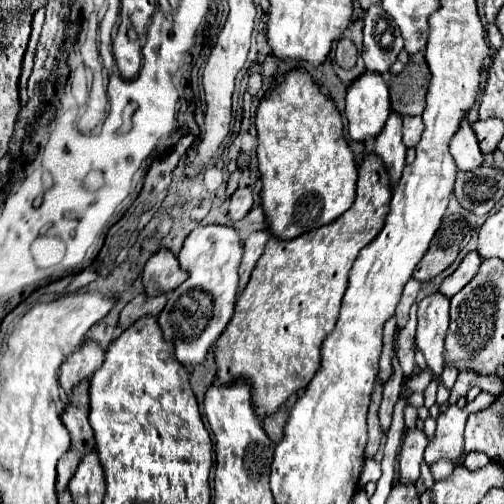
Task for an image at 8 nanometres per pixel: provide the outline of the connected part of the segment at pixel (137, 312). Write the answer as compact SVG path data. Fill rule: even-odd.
M159 294L155 298L151 296L135 296L123 310L119 316L119 326L125 330L129 328L137 318L141 316L157 316L167 304L167 294ZM123 320L123 322L121 322Z

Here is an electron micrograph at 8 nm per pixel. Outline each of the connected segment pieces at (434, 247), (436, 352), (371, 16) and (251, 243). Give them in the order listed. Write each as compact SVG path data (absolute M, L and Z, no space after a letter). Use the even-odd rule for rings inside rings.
M461 214L443 218L443 226L439 228L435 242L431 242L431 250L427 250L427 254L415 268L413 278L419 282L427 282L437 274L441 274L455 262L457 254L461 252L461 248L467 246L469 240L471 240L471 228L467 226L467 220Z
M435 292L419 302L417 346L435 376L443 372L443 338L449 326L451 298Z
M381 6L367 8L361 52L365 68L385 74L401 50L403 38L395 26L395 20Z
M257 230L257 232L253 232L253 234L245 240L245 244L243 244L245 254L243 254L243 262L241 262L241 266L239 266L239 278L243 278L243 288L247 286L247 282L249 282L249 278L251 278L251 272L253 272L253 268L257 266L259 258L263 256L263 250L265 250L267 240L269 240L267 230Z

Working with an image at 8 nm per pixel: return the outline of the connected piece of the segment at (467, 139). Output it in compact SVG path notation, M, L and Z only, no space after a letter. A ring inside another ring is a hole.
M467 120L461 122L459 132L451 140L451 156L461 172L473 172L483 166L483 154Z

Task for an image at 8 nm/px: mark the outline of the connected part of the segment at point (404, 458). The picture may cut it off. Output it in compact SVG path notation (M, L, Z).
M421 428L407 430L401 452L399 452L399 480L417 482L419 468L423 462L423 452L427 448L427 436Z

